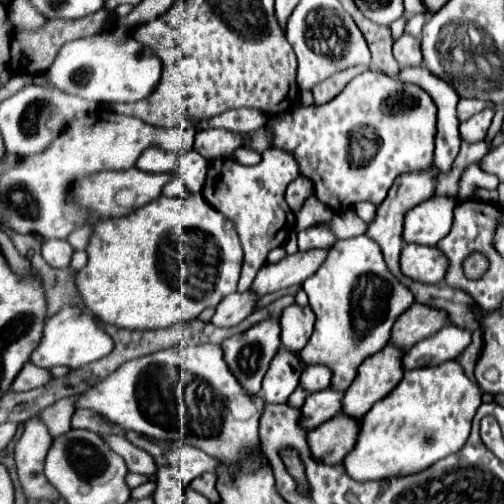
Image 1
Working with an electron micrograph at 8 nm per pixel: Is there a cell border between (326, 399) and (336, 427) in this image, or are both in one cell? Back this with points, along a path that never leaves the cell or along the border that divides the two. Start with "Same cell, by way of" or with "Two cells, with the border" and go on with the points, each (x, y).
Two cells, with the border (305, 432), (309, 430), (314, 430), (317, 426), (323, 424), (323, 422), (326, 422), (327, 420), (333, 418), (335, 414), (340, 413)

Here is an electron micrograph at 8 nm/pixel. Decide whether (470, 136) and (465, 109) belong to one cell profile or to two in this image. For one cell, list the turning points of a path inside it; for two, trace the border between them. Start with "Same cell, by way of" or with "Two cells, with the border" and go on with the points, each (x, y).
Two cells, with the border (460, 123), (466, 122), (471, 116), (478, 114), (488, 107), (495, 109)

